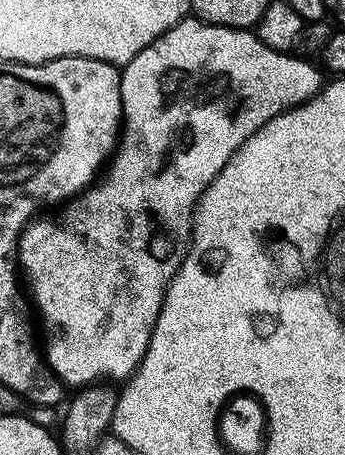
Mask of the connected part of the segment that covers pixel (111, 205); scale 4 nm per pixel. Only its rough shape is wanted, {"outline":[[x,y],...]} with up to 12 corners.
{"outline":[[178,21],[119,75],[121,140],[18,264],[67,387],[123,383],[195,210],[325,84]]}

